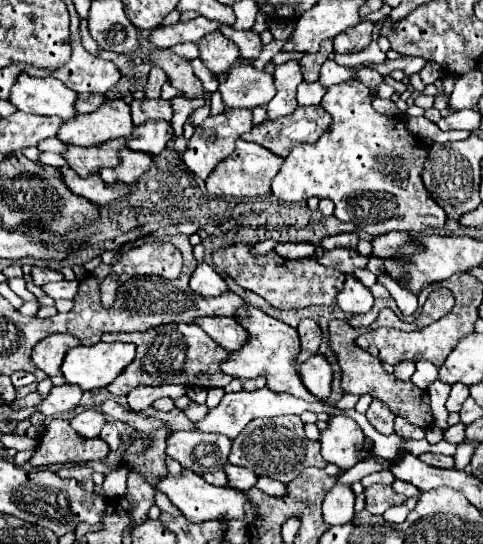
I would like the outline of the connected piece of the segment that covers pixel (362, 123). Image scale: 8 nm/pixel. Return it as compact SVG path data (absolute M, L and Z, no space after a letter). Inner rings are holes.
M346 81L346 83L338 83L338 85L328 87L328 91L326 91L326 95L324 95L324 99L322 99L322 107L334 117L330 131L328 131L318 143L314 143L314 145L302 143L302 145L298 145L298 147L294 147L294 151L284 159L282 169L278 171L278 175L276 175L274 181L272 181L272 193L274 193L280 201L286 201L286 203L292 203L292 201L294 201L294 203L306 201L308 197L318 197L318 199L328 197L328 199L334 201L334 215L336 215L340 221L344 221L344 223L354 223L358 229L362 229L362 231L366 231L366 233L370 233L370 235L374 235L374 237L376 237L376 235L384 235L384 233L388 233L388 231L426 233L426 231L442 229L444 223L446 223L446 213L442 211L442 207L440 207L434 199L430 199L430 193L428 193L428 189L426 189L424 183L422 183L422 169L424 169L424 161L426 161L426 155L428 155L428 143L422 141L422 139L418 139L418 137L414 137L414 135L406 129L404 119L386 117L386 115L376 113L374 107L372 107L370 91L368 91L368 87L366 87L364 83L360 83L360 81Z

